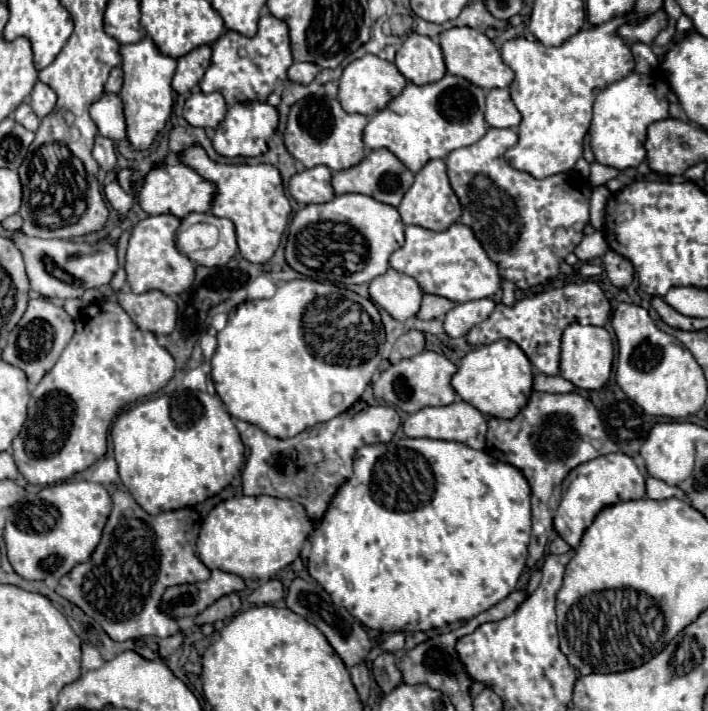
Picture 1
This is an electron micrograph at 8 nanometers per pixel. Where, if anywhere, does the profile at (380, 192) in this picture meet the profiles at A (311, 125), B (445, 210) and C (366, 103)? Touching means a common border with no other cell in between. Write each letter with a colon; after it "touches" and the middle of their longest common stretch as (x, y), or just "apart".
A: touches (347, 168)
B: touches (407, 190)
C: apart

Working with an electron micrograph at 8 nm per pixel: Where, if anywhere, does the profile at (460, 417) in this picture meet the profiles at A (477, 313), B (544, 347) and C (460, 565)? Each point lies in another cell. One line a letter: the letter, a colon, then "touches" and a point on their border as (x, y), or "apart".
A: apart
B: apart
C: touches (441, 439)

